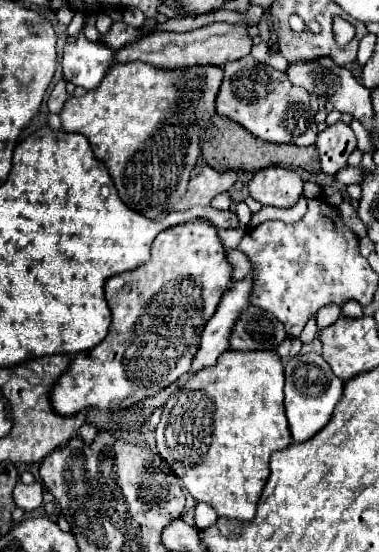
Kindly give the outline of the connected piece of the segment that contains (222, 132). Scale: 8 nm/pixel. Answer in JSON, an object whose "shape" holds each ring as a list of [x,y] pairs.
{"shape":[[[221,115],[213,117],[213,121],[205,133],[203,159],[215,171],[227,171],[227,169],[259,171],[259,169],[271,167],[271,165],[285,165],[285,167],[301,167],[305,171],[319,171],[319,155],[317,155],[317,149],[313,145],[311,147],[297,147],[297,145],[267,143],[267,141],[253,137],[239,123],[227,119],[227,117],[221,117]]]}

